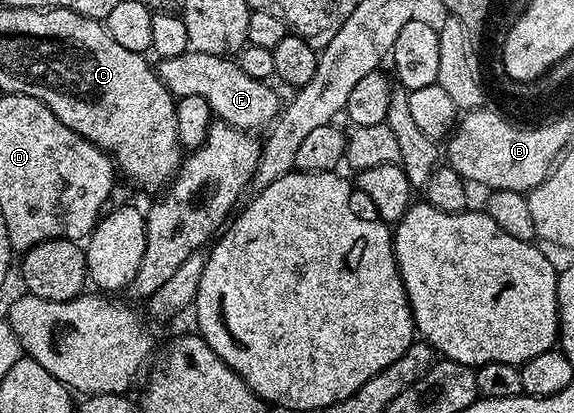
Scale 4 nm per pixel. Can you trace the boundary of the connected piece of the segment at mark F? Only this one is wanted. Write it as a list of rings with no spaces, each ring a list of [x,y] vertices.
[[[191,49],[180,53],[180,57],[158,59],[156,70],[158,80],[164,84],[171,95],[178,99],[204,97],[204,101],[208,101],[211,112],[227,127],[254,133],[257,132],[257,127],[265,128],[279,114],[278,95],[269,87],[271,84],[248,76],[238,61],[225,55],[200,53]]]

